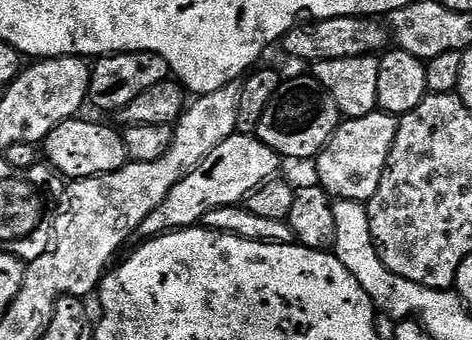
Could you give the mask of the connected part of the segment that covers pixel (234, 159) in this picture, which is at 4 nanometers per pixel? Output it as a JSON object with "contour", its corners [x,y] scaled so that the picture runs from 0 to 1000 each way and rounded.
{"contour":[[[538,394],[487,397],[443,450],[430,479],[367,550],[350,591],[299,656],[292,688],[326,697],[350,691],[356,679],[386,679],[390,668],[428,659],[430,641],[456,615],[508,606],[547,550],[559,550],[572,526],[593,512],[591,479],[595,459]]]}

